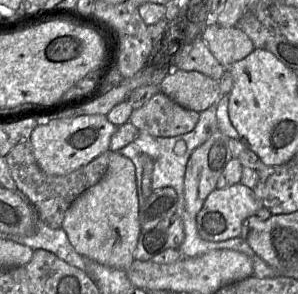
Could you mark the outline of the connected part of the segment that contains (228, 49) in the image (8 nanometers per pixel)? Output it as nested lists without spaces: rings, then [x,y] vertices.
[[[210,22],[201,37],[208,49],[224,67],[248,56],[255,46],[248,36],[238,27],[223,27]]]

